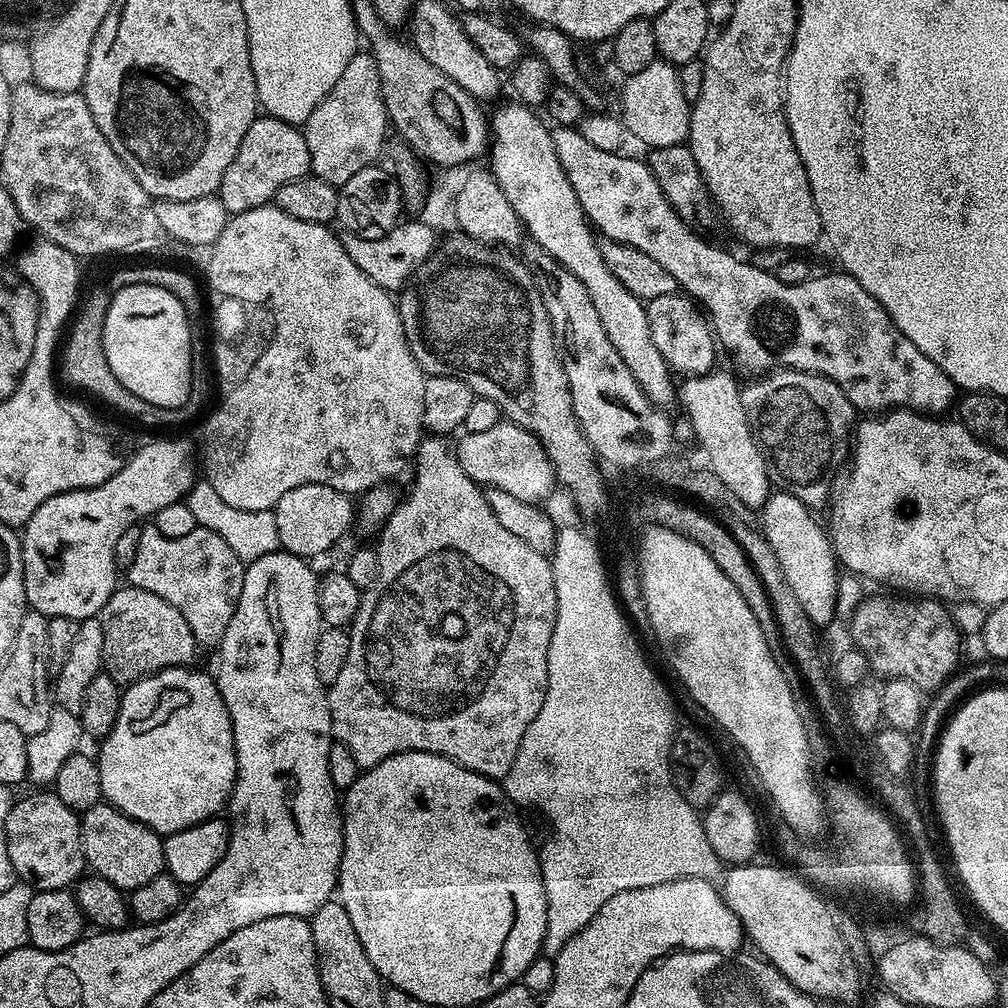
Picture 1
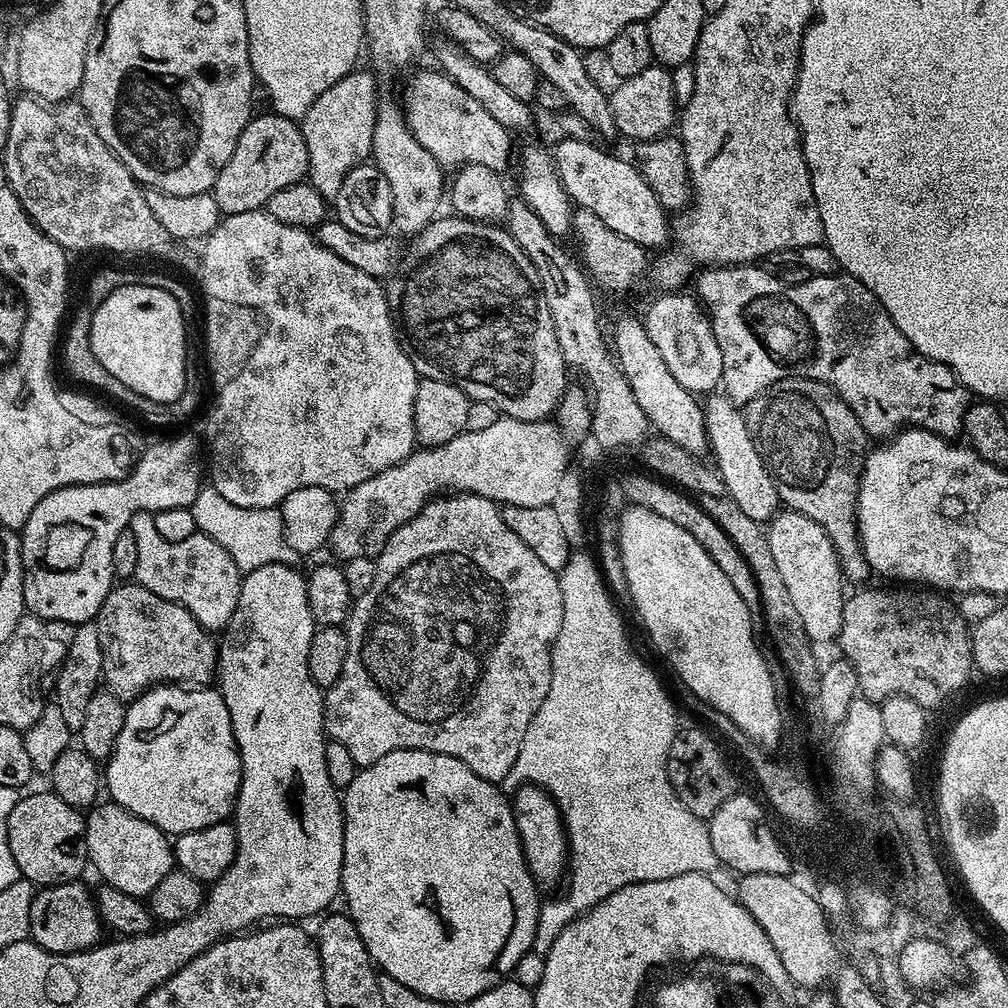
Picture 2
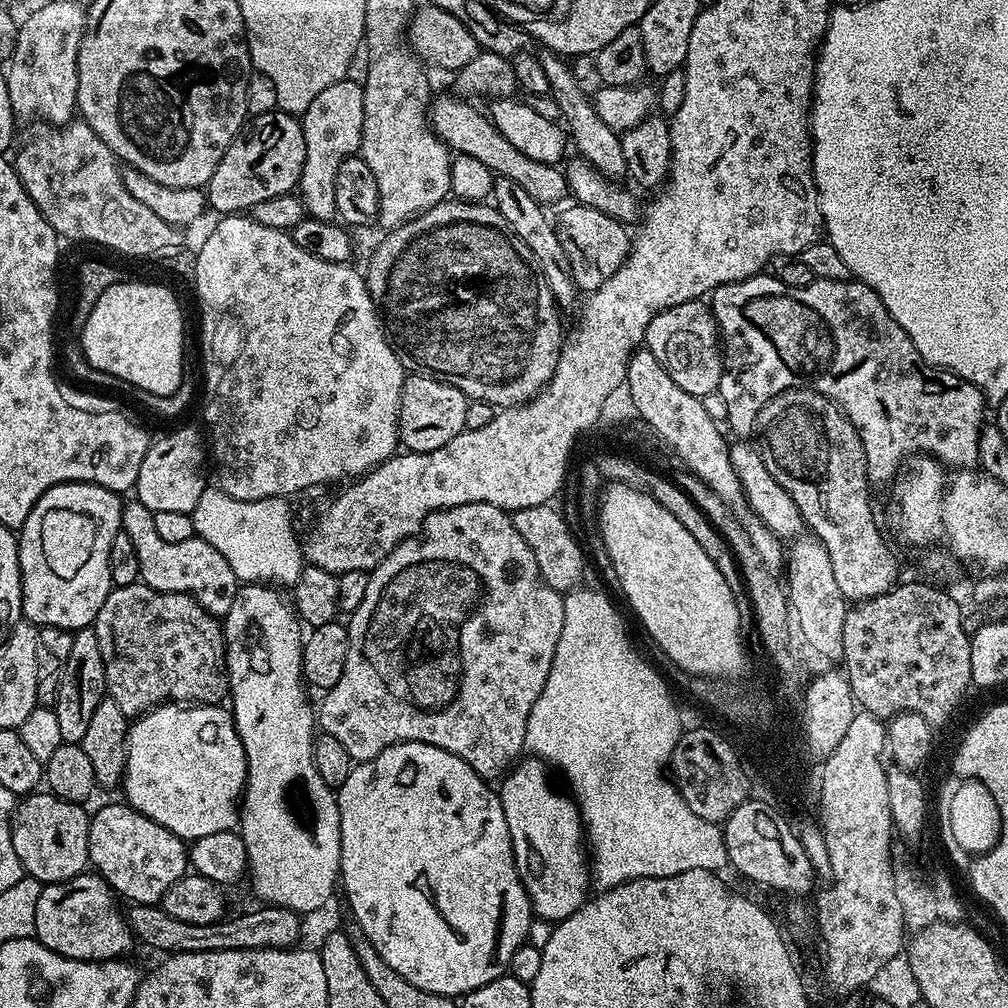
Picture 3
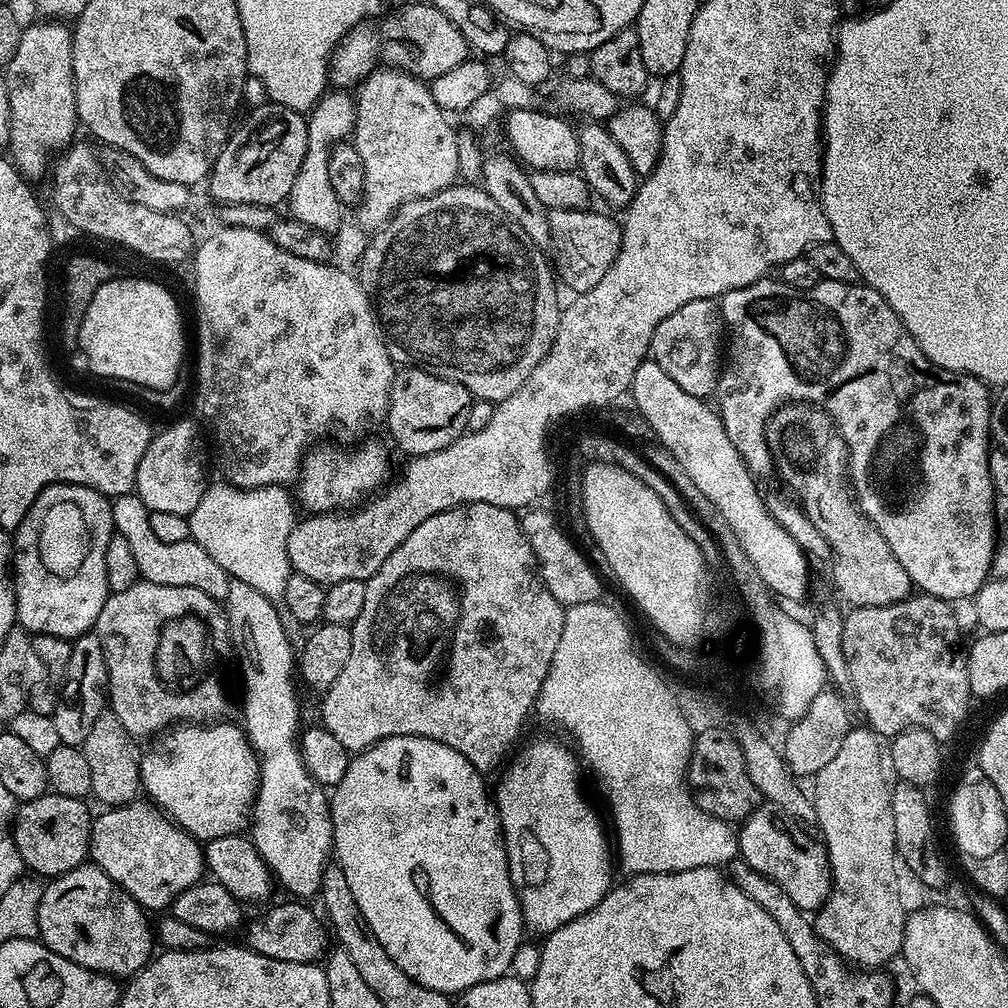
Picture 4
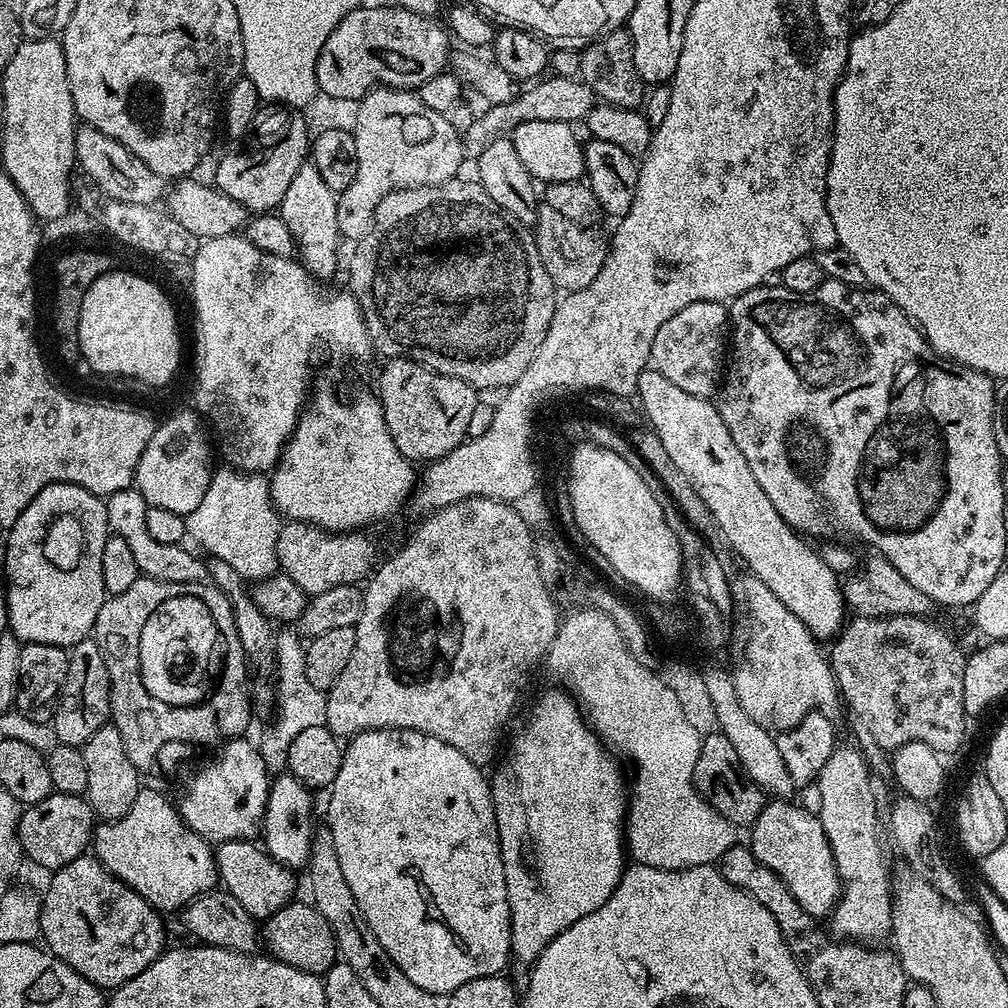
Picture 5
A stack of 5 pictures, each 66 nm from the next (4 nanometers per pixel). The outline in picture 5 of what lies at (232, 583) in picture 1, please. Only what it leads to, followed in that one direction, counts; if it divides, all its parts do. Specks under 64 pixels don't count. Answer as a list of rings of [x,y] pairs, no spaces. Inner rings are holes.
[[[133,486],[131,488],[123,488],[114,494],[110,494],[104,500],[106,506],[106,518],[108,519],[108,531],[111,535],[122,538],[130,546],[130,550],[134,554],[134,562],[138,562],[138,570],[141,576],[149,576],[155,580],[162,582],[190,582],[191,584],[201,583],[208,576],[207,563],[202,559],[199,560],[195,556],[197,553],[180,552],[184,550],[177,550],[173,545],[163,544],[157,542],[156,539],[150,535],[150,529],[146,526],[146,514],[148,513],[150,505],[146,502],[143,491],[139,487]]]

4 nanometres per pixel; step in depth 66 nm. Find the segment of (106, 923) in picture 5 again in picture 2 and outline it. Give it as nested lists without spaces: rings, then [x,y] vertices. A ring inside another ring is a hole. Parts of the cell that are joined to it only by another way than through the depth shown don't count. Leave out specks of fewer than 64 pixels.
[[[84,882],[44,886],[33,898],[30,910],[31,939],[48,952],[84,952],[101,943],[102,925],[93,893]]]

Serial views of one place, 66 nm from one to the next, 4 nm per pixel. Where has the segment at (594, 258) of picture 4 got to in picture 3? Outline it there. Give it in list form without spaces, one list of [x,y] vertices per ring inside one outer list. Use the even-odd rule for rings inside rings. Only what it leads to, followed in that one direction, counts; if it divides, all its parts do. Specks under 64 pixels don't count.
[[[572,202],[561,214],[558,231],[562,250],[566,250],[572,280],[581,293],[598,290],[598,286],[602,286],[602,282],[610,279],[626,262],[630,249],[630,232],[624,228],[627,227],[610,214],[579,202]]]

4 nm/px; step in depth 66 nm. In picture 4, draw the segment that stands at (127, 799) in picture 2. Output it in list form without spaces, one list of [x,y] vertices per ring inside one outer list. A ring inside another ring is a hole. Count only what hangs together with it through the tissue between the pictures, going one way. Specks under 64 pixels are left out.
[[[177,723],[151,741],[152,749],[140,756],[140,783],[147,799],[179,827],[201,842],[241,835],[249,827],[260,785],[260,758],[239,723]]]

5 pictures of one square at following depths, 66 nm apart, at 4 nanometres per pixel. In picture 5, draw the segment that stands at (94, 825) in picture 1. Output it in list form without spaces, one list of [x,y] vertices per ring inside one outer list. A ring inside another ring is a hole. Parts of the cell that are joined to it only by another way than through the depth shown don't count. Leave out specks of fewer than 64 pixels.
[[[141,786],[134,806],[122,818],[95,825],[94,855],[111,876],[126,882],[164,914],[183,909],[195,896],[213,891],[218,884],[213,845],[188,828],[173,801],[171,804],[158,789],[148,786]]]

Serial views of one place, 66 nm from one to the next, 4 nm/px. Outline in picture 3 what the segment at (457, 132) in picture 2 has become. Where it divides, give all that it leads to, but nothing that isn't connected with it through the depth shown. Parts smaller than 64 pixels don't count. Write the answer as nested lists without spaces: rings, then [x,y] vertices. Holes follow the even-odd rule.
[[[459,95],[440,96],[431,101],[430,123],[433,132],[442,143],[448,145],[453,153],[470,155],[488,166],[497,177],[505,176],[522,186],[530,198],[534,198],[541,206],[556,204],[565,195],[569,195],[568,180],[563,171],[555,164],[534,162],[534,158],[526,158],[518,146],[510,146],[506,138],[492,125],[491,119],[483,111],[475,108],[475,103],[461,98]]]

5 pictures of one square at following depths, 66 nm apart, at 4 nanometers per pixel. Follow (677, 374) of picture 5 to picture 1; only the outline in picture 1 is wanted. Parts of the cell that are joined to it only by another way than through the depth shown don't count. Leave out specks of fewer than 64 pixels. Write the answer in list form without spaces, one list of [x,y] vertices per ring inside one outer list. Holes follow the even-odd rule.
[[[673,294],[647,301],[650,318],[650,334],[654,337],[654,346],[666,358],[671,369],[684,372],[685,377],[701,376],[713,371],[718,353],[718,341],[695,300],[684,294]]]

